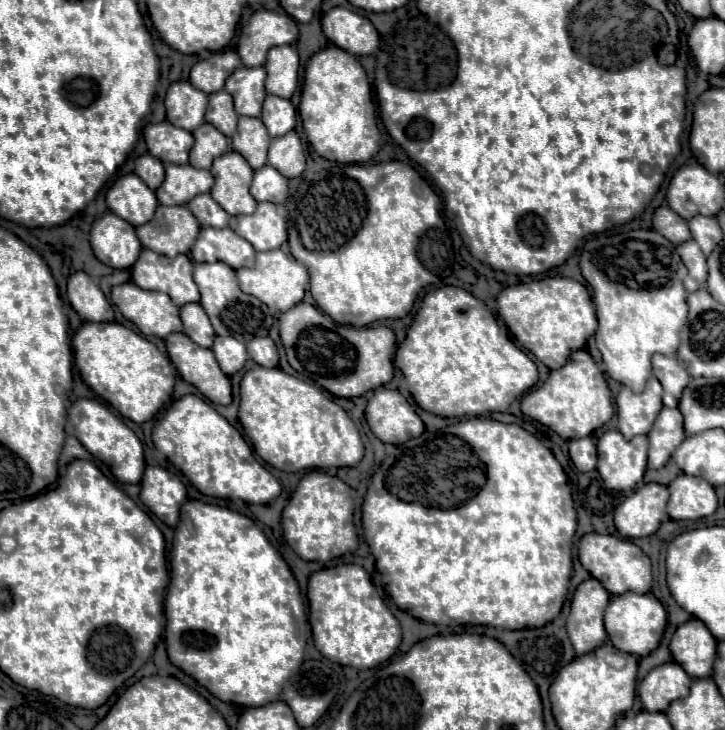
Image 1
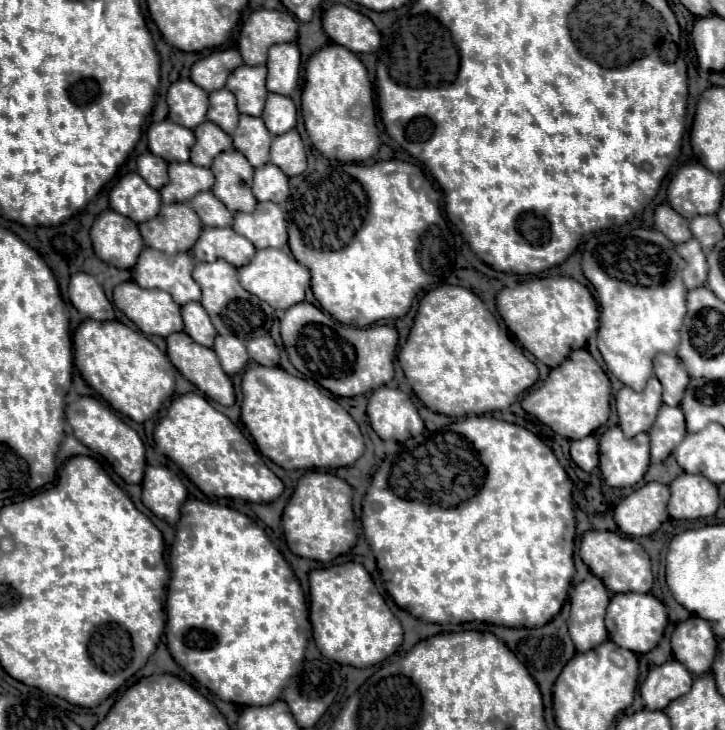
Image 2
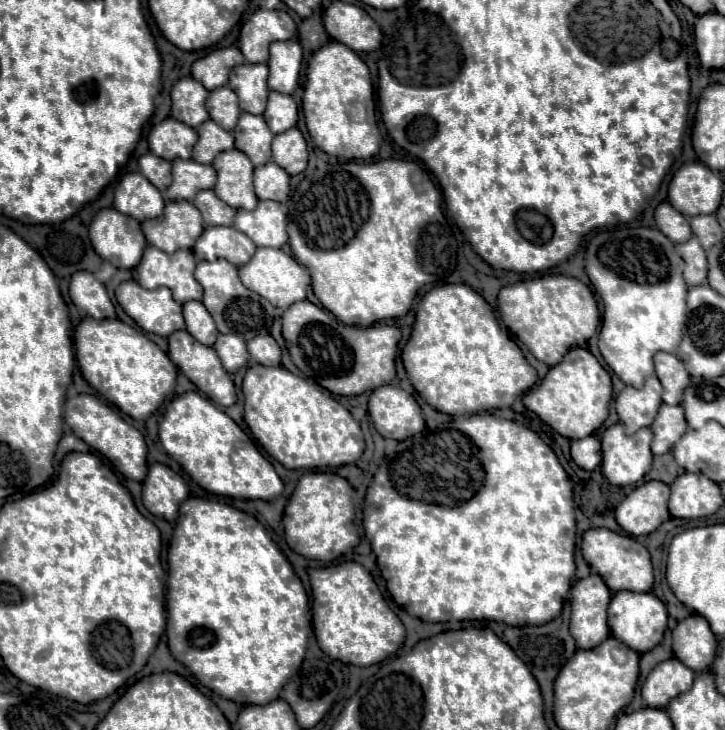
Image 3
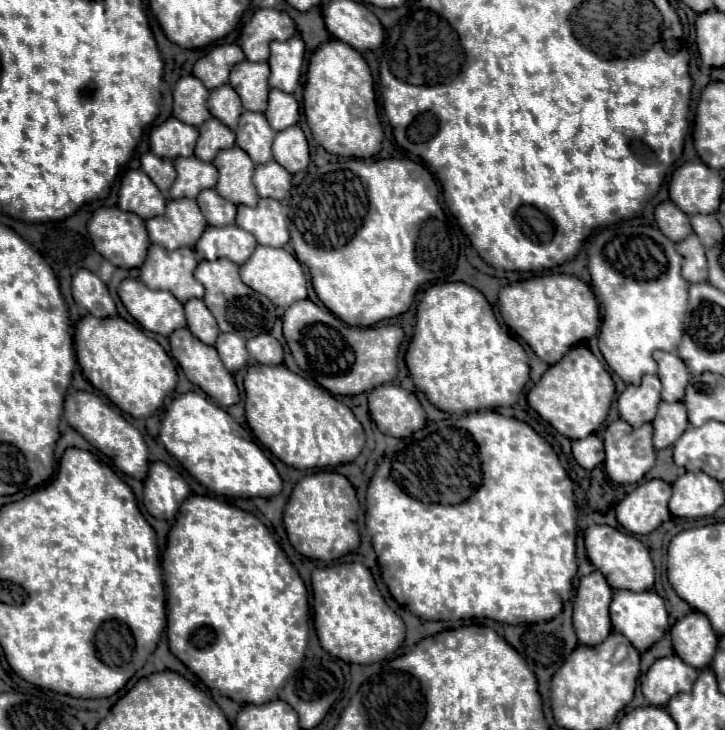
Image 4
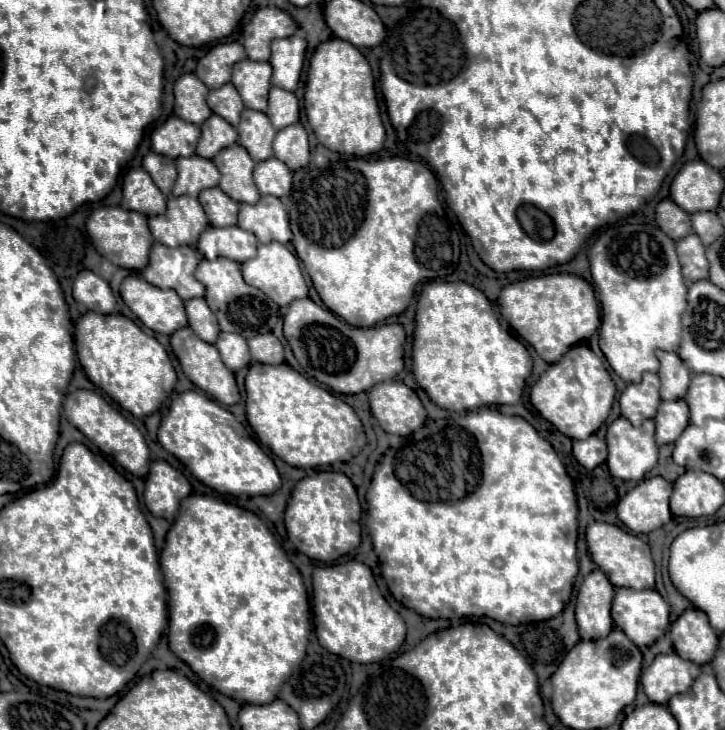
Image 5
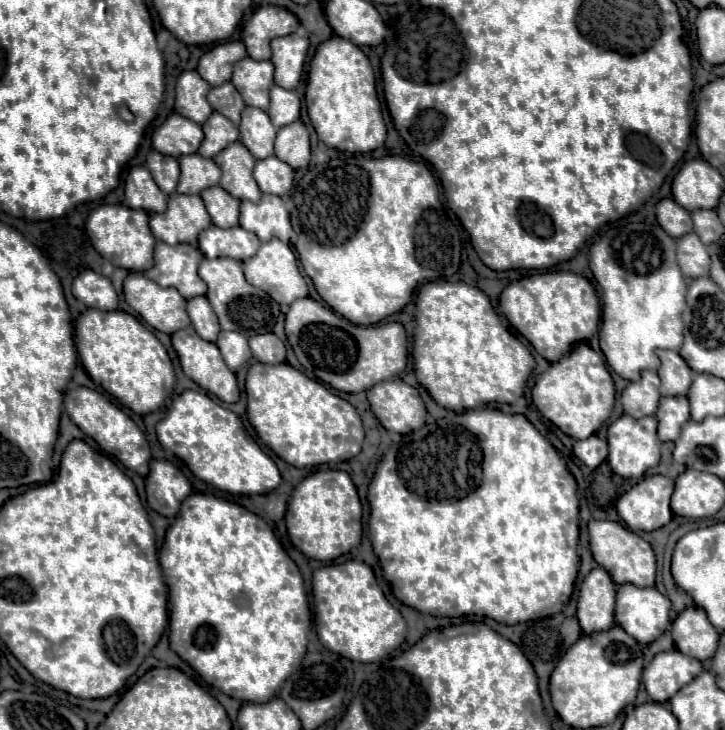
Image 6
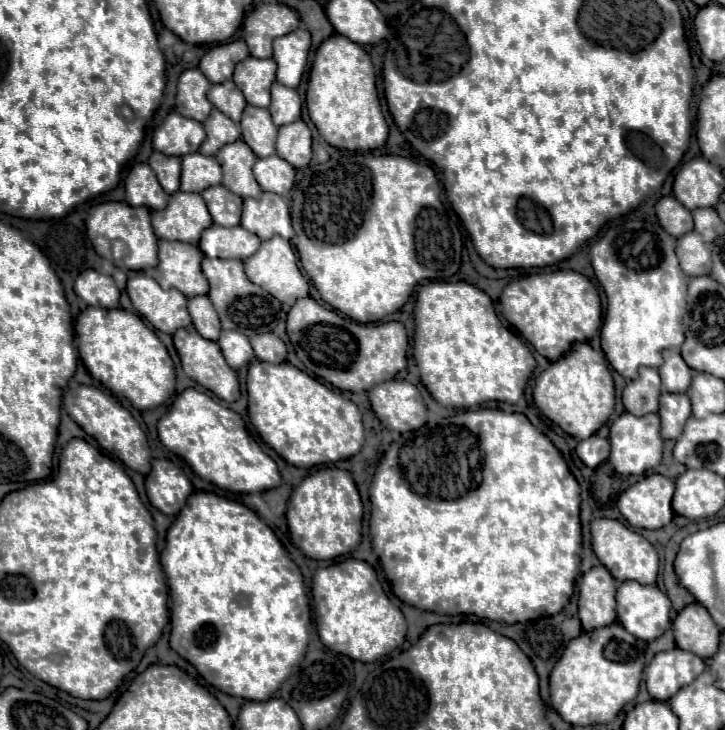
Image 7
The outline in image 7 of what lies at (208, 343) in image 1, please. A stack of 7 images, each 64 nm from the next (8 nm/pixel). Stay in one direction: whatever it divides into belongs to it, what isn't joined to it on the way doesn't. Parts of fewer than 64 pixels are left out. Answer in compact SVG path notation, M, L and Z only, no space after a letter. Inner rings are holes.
M194 296L188 300L188 312L192 316L194 328L206 340L218 340L220 336L220 320L208 296Z

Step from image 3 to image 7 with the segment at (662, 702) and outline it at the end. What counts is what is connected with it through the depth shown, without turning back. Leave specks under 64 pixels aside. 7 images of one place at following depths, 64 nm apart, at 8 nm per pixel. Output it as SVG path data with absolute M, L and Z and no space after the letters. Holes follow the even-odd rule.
M680 648L658 652L644 670L646 688L654 700L666 702L680 688L688 686L700 672L704 672L704 668L704 660L692 652L684 652Z

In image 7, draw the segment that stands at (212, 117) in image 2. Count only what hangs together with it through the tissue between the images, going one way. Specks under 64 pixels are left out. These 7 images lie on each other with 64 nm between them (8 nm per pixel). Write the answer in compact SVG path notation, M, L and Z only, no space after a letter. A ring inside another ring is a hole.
M232 80L214 84L208 90L208 100L212 102L214 108L218 108L220 112L224 112L236 124L240 122L240 116L242 116L242 112L246 108L246 100L244 100L242 92L236 88L236 84Z

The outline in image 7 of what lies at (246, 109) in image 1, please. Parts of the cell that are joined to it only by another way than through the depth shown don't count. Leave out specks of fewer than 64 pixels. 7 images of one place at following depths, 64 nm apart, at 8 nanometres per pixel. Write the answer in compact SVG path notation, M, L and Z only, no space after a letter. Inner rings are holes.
M248 56L234 70L234 84L244 94L246 102L252 106L268 108L270 104L270 86L276 78L276 62L272 58L260 60Z

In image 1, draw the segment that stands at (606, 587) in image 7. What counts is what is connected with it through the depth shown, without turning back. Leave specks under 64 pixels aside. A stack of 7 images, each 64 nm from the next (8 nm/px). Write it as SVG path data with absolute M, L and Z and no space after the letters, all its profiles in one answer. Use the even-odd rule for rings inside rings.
M588 578L576 588L572 596L572 610L566 620L566 630L578 656L594 652L608 640L602 624L608 600L610 594L598 580Z

